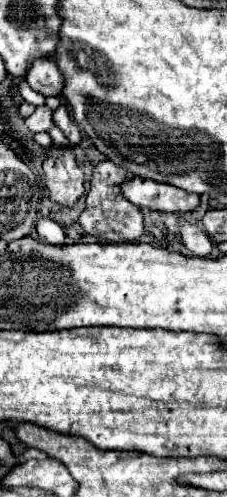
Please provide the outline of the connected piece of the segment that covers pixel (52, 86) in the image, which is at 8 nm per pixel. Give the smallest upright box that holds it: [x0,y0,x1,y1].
[26,58,64,96]

